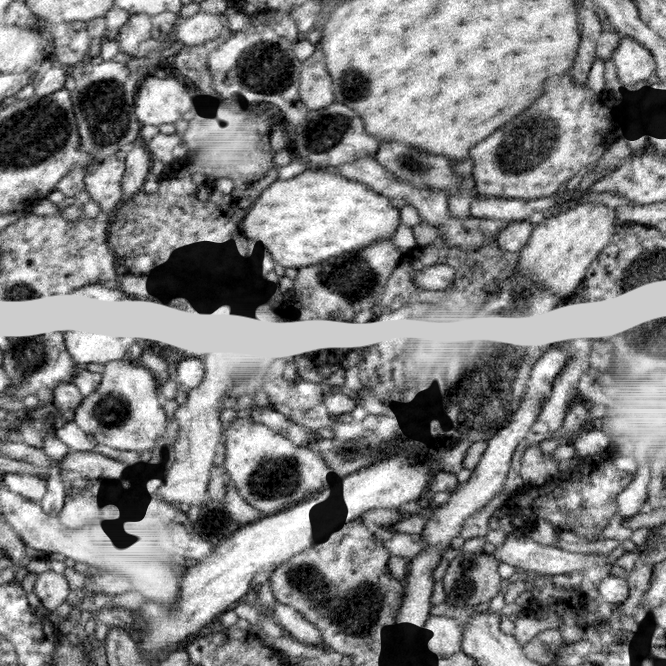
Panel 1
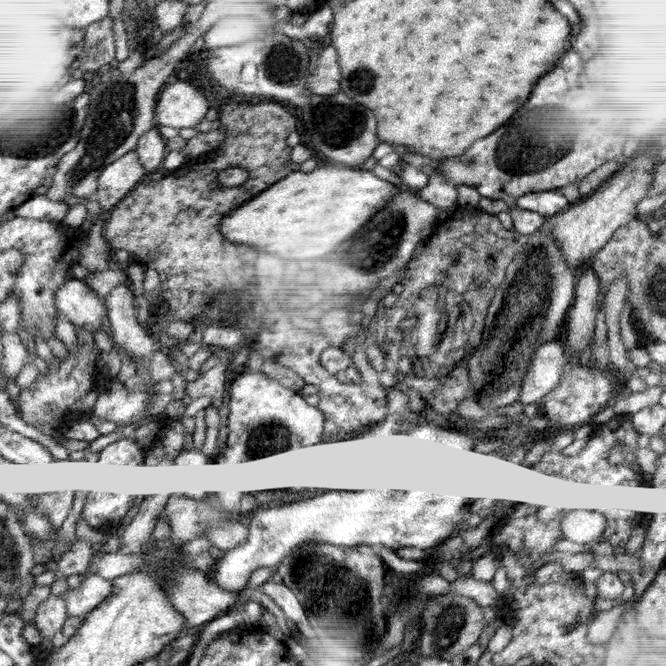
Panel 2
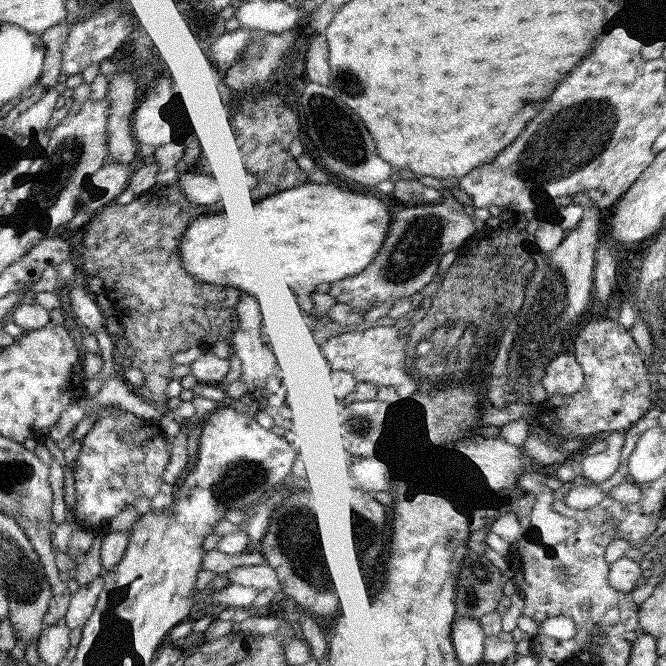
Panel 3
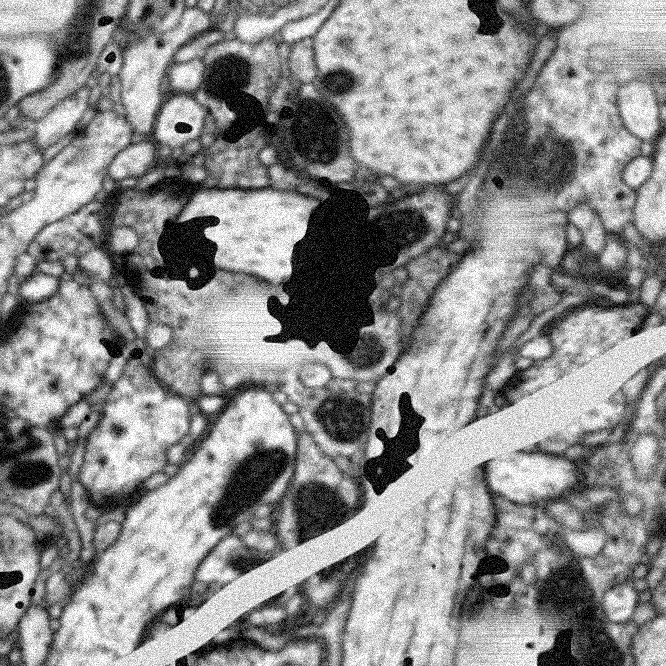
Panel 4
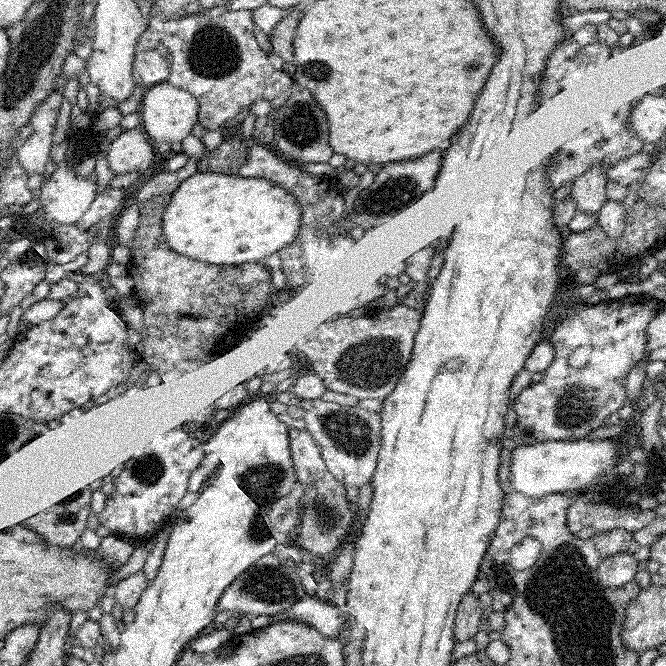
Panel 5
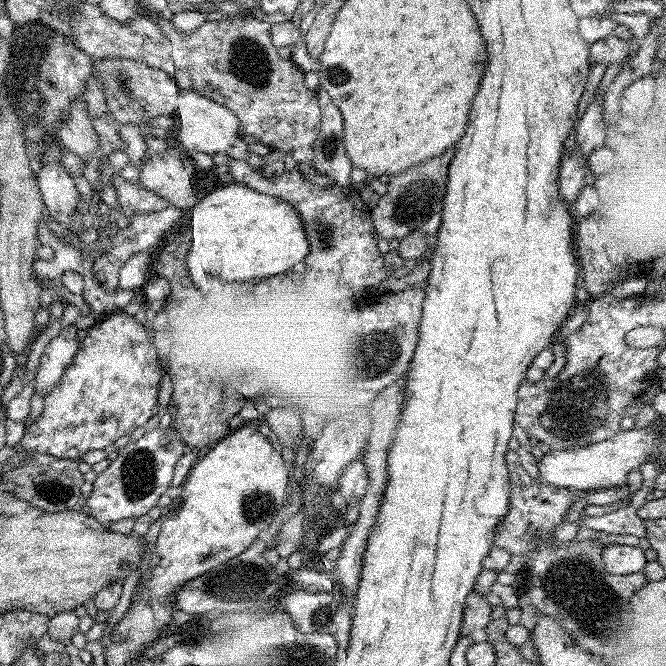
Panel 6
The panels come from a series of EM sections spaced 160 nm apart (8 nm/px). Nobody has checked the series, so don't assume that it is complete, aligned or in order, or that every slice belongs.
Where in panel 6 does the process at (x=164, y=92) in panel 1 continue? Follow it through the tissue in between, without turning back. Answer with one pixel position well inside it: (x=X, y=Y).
(x=205, y=125)

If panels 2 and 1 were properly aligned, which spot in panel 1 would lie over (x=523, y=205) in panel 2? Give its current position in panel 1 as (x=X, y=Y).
(x=517, y=214)

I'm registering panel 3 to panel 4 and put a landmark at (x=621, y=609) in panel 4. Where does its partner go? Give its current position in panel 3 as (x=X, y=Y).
(x=626, y=581)

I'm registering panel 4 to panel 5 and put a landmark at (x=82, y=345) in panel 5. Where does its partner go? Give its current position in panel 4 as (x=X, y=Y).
(x=70, y=333)

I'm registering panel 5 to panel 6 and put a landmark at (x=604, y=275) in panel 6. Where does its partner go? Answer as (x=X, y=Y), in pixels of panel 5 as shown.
(x=600, y=273)

